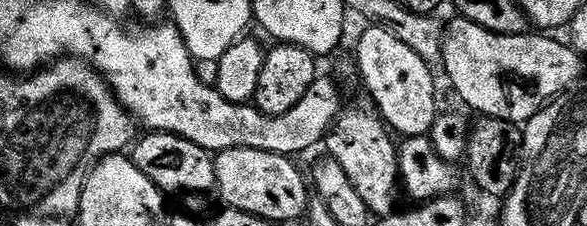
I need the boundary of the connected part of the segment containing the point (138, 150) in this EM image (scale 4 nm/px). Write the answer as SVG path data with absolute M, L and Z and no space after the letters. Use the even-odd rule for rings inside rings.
M149 132L144 135L146 138L142 140L141 143L138 141L136 145L132 147L133 154L131 153L131 160L135 164L135 168L139 168L139 172L143 172L143 176L147 176L147 180L151 180L162 192L162 195L170 196L169 194L174 194L175 197L181 198L181 202L189 210L201 210L209 202L209 193L212 195L217 189L217 173L213 167L215 158L212 153L208 150L204 150L199 144L191 144L191 140L186 138L180 138L178 134L163 134L160 132Z

